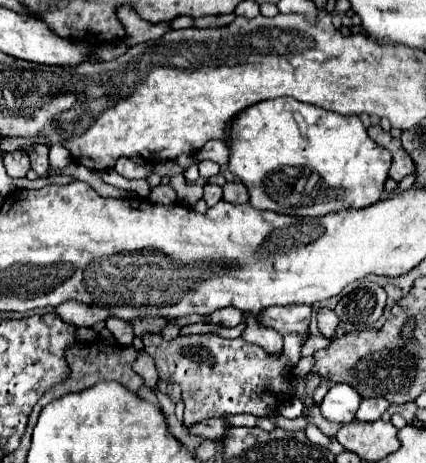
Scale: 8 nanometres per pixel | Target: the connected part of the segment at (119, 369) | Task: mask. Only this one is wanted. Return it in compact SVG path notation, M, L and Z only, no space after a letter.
M78 341L74 343L70 349L66 349L66 361L70 367L70 375L54 385L50 391L46 391L42 397L62 397L66 393L74 393L74 391L82 391L88 389L92 385L96 385L98 381L118 381L124 387L130 387L130 391L138 391L142 385L142 377L136 375L132 371L132 361L136 359L136 349L134 347L126 347L120 343L110 343L110 341Z

